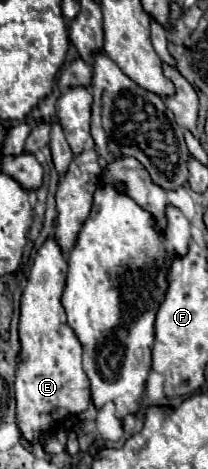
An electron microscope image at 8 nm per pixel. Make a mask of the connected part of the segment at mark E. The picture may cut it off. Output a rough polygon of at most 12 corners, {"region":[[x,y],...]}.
{"region":[[46,241],[20,301],[16,425],[28,443],[90,405]]}

